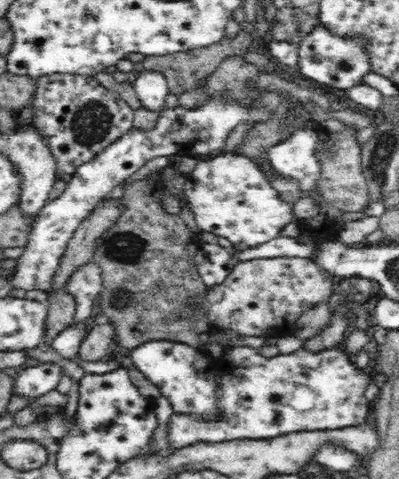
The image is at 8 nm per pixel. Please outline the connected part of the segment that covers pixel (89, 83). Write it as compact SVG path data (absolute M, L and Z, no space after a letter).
M51 74L41 77L39 81L36 110L33 126L50 138L51 147L60 163L60 171L75 175L75 172L89 162L95 161L105 149L113 146L128 133L133 132L134 111L121 99L121 96L113 90L108 90L101 85L95 77L77 76L76 74Z

